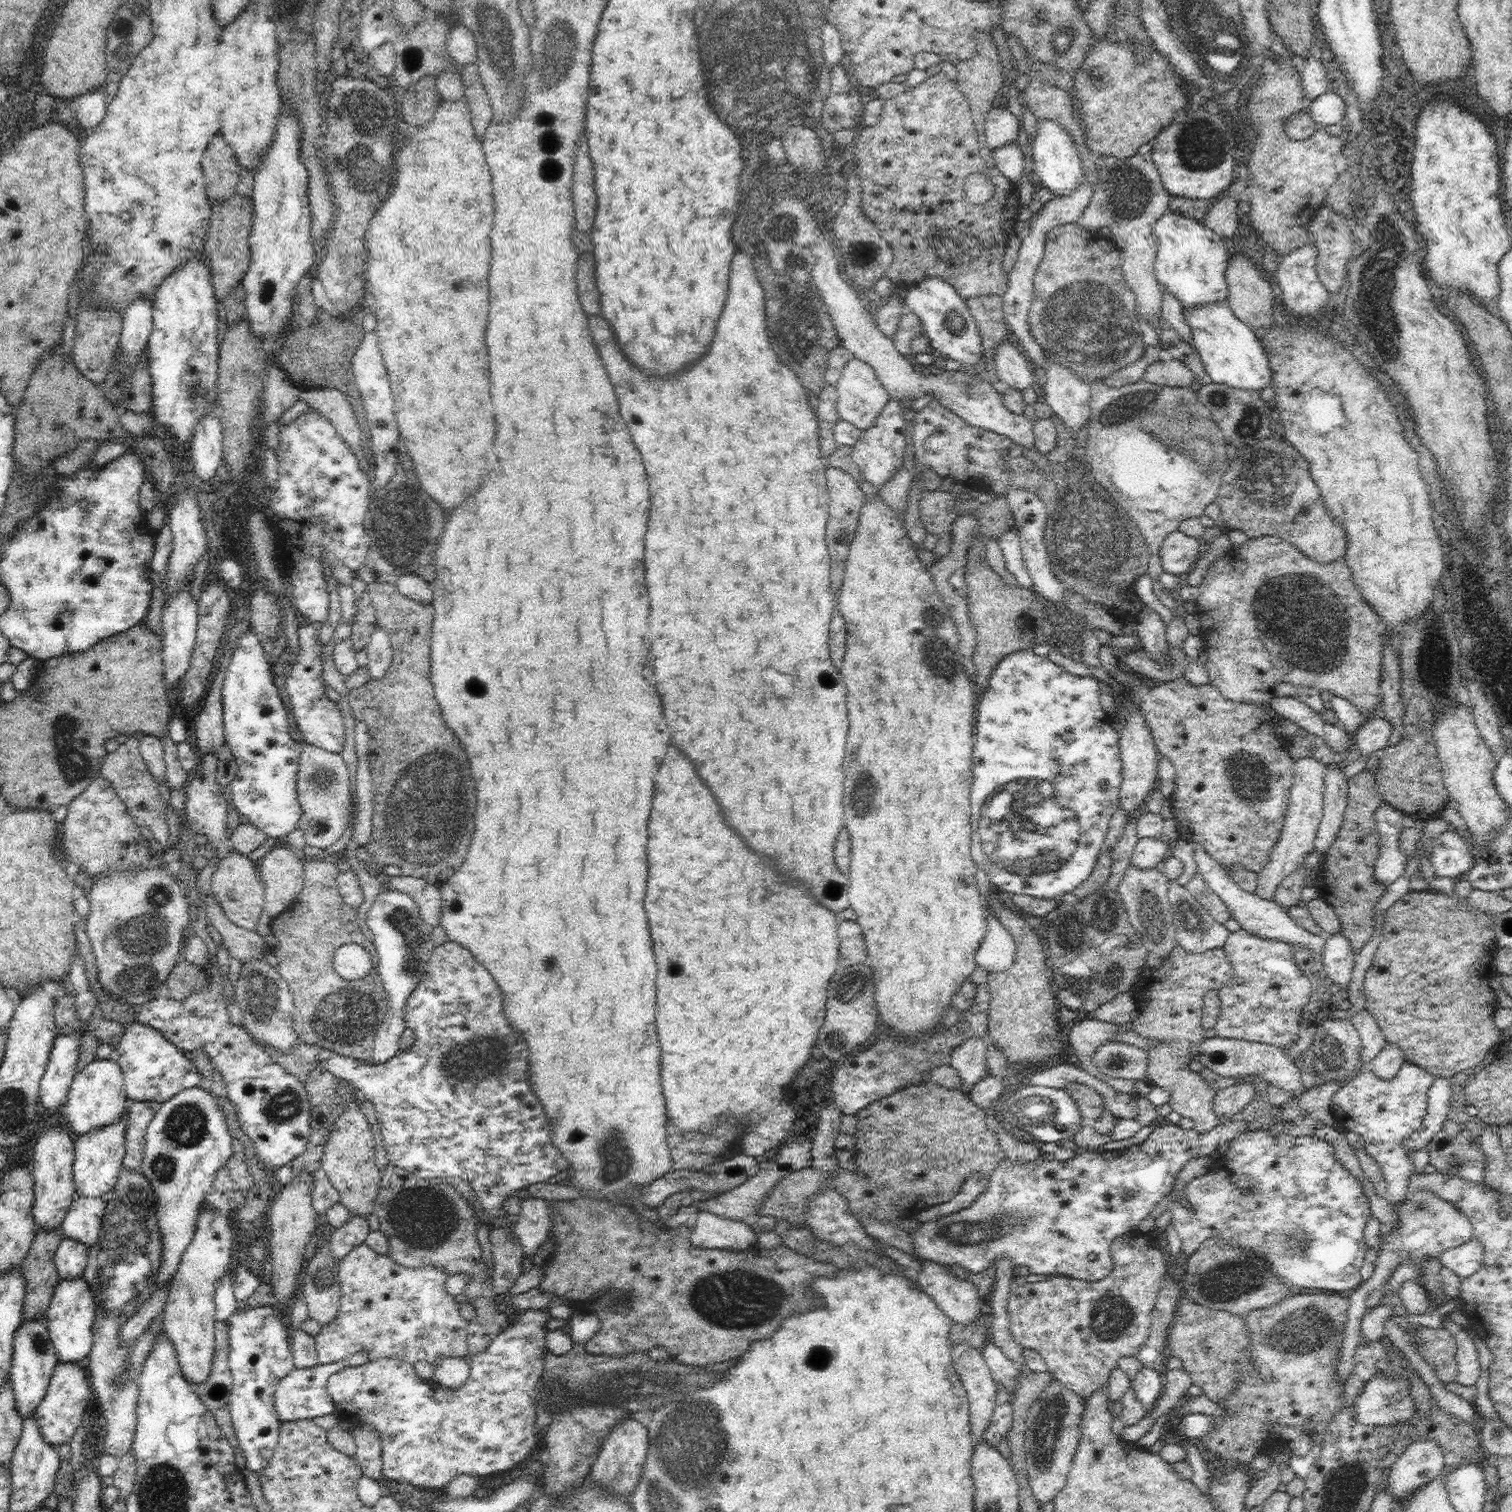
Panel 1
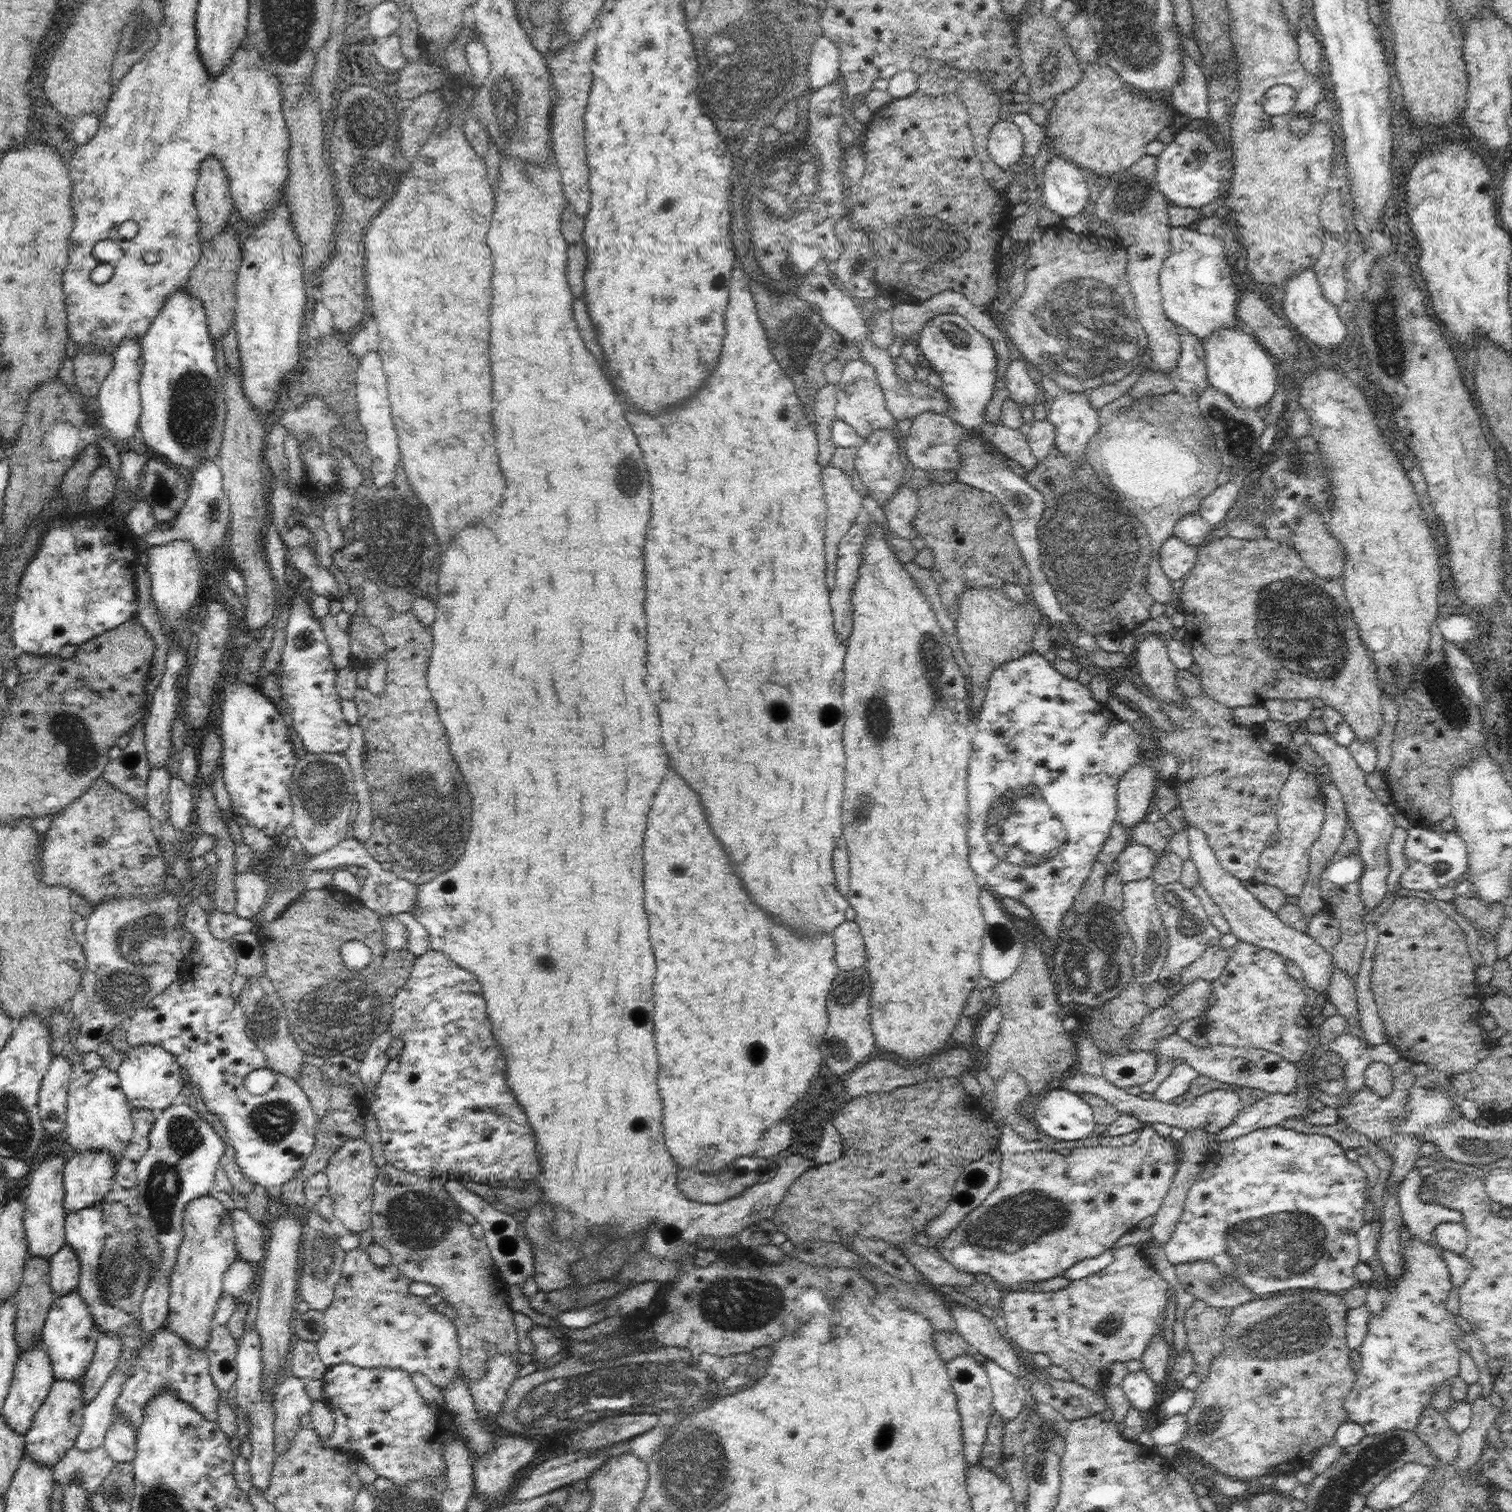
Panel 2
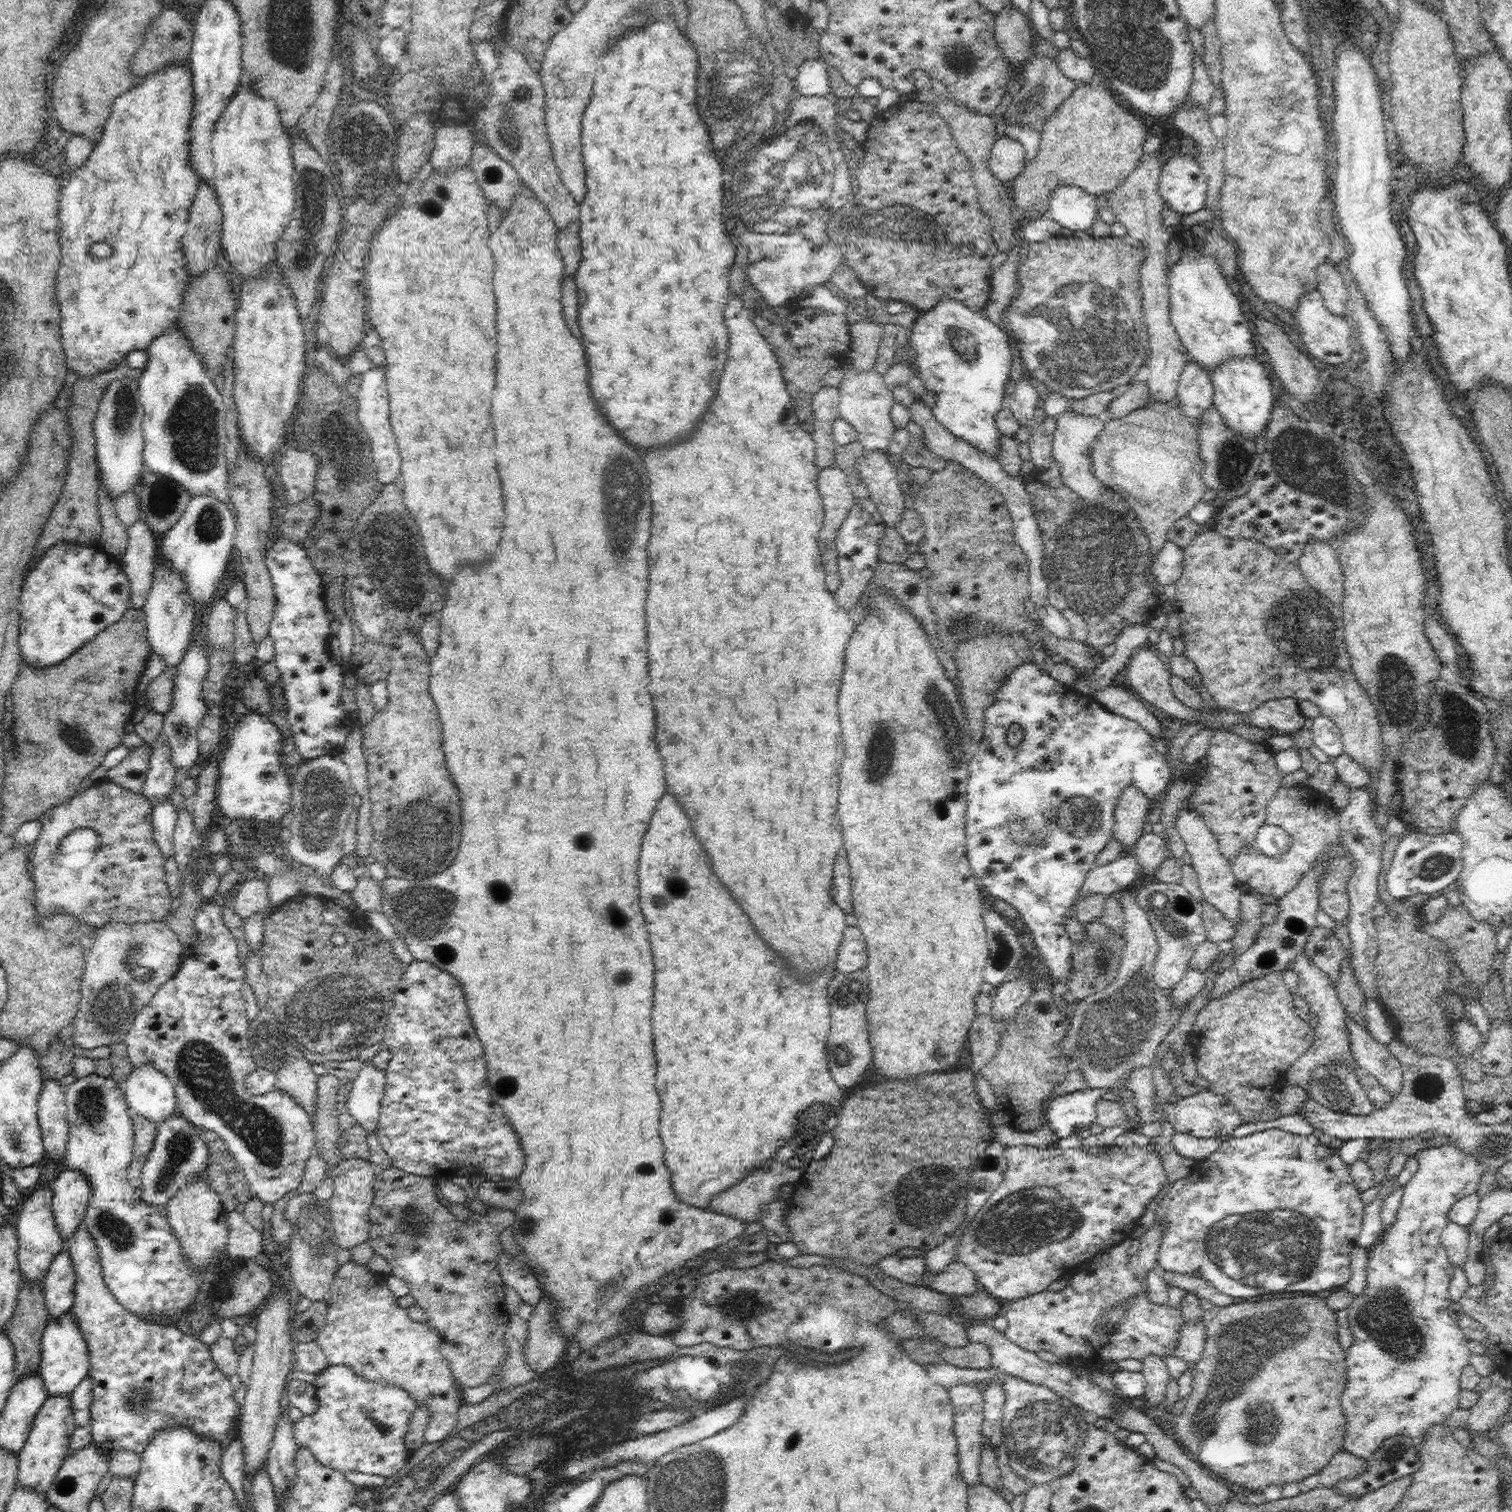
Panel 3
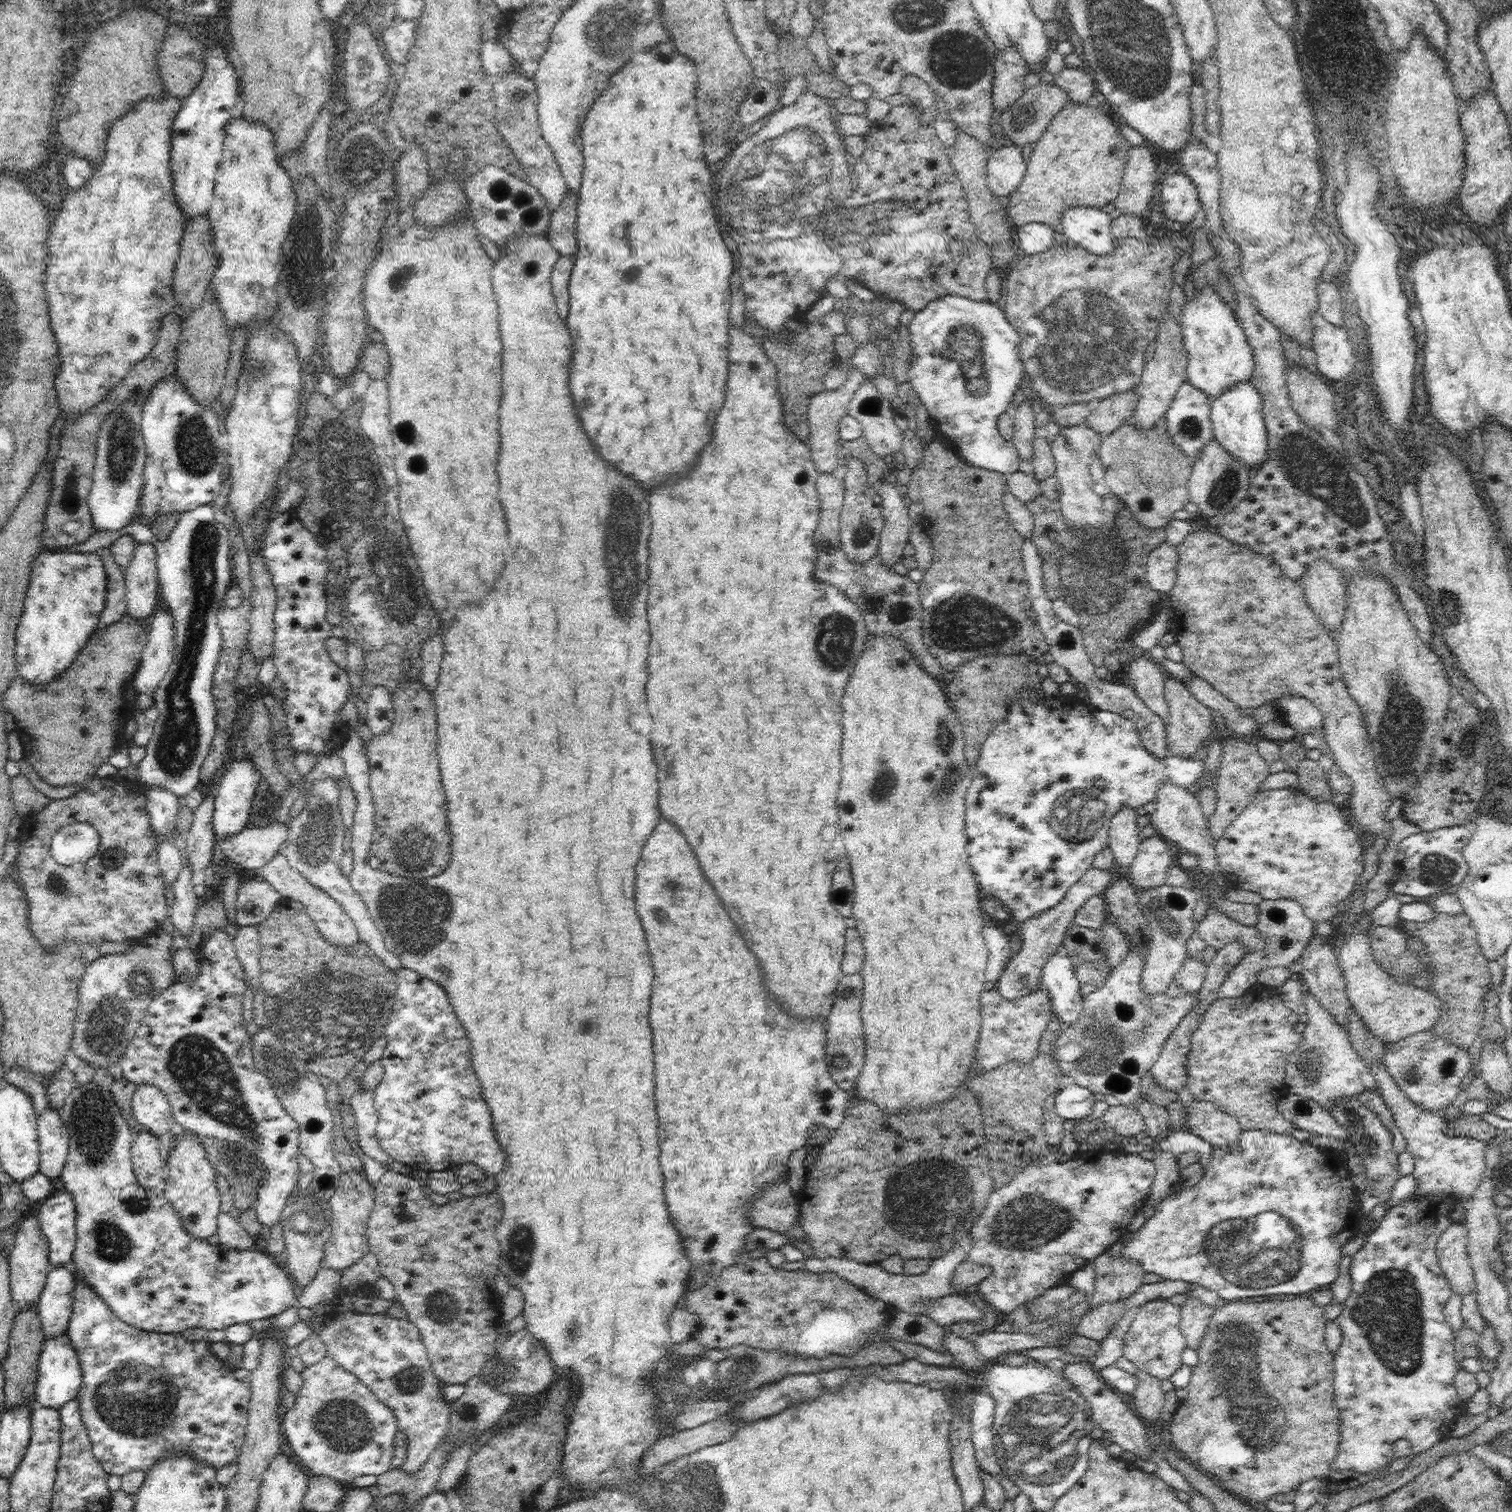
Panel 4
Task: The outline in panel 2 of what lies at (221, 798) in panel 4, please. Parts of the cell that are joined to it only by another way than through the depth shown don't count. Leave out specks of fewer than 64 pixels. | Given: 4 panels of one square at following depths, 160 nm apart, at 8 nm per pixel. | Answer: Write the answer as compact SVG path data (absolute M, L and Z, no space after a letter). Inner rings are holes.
M236 679L225 690L218 731L223 744L220 765L233 812L274 838L282 835L293 819L289 786L298 758L282 713L261 689L254 682L240 683Z

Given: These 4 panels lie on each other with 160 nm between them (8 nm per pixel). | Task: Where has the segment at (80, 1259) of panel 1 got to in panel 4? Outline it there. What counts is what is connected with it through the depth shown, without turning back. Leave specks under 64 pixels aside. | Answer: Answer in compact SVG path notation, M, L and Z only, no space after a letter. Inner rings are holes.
M52 1266L36 1304L45 1338L67 1334L73 1311L75 1276L71 1268Z

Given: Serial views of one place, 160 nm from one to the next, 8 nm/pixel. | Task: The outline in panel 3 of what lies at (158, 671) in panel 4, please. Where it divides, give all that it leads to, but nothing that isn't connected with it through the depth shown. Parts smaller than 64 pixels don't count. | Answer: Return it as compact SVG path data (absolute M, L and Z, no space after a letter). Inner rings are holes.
M156 559L152 588L146 599L143 611L147 623L147 635L156 654L164 659L167 668L177 666L186 654L192 632L194 632L194 617L198 614L196 602L187 591L187 586L179 572L171 564L165 566L167 560Z

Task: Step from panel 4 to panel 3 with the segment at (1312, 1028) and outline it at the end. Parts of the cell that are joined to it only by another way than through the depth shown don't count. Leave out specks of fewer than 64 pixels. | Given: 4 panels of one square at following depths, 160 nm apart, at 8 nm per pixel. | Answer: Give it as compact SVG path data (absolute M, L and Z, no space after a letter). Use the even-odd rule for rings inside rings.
M1302 952L1298 957L1294 957L1291 968L1297 972L1299 979L1298 991L1302 998L1310 1005L1310 1016L1311 1014L1316 1015L1317 1023L1313 1027L1315 1030L1313 1044L1286 1071L1286 1084L1295 1084L1298 1087L1302 1087L1304 1091L1307 1091L1308 1087L1310 1087L1314 1069L1321 1066L1321 1064L1337 1064L1337 1062L1349 1064L1349 1068L1355 1070L1356 1074L1360 1076L1363 1070L1354 1060L1351 1053L1351 1040L1348 1030L1346 1030L1345 1008L1338 1000L1338 994L1336 993L1335 986L1332 985L1332 981L1308 959L1306 952Z

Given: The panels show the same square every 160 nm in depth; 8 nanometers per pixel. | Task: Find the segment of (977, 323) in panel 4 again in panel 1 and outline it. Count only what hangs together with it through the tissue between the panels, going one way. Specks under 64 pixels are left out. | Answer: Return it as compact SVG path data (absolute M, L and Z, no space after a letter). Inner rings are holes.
M926 277L910 284L905 294L905 310L919 316L922 331L930 339L932 348L949 359L960 362L964 374L975 374L974 365L983 358L983 344L974 317L954 287L939 277Z

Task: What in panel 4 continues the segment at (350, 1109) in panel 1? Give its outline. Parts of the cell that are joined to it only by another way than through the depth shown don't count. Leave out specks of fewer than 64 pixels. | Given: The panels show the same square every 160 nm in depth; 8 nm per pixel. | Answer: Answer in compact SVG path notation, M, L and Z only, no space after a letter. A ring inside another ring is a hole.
M348 1171L342 1173L341 1184L328 1201L332 1211L332 1232L324 1245L323 1262L332 1270L343 1272L360 1262L366 1253L371 1252L367 1225L374 1206L374 1186L367 1181L364 1172Z

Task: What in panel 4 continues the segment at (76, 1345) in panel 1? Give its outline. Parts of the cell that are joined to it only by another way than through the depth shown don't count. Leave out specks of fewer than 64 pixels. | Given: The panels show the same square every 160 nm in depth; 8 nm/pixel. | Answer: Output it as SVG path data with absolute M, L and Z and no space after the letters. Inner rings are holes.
M67 1334L56 1338L46 1338L40 1353L37 1370L35 1400L42 1406L59 1410L67 1402L76 1399L83 1381L82 1369Z

